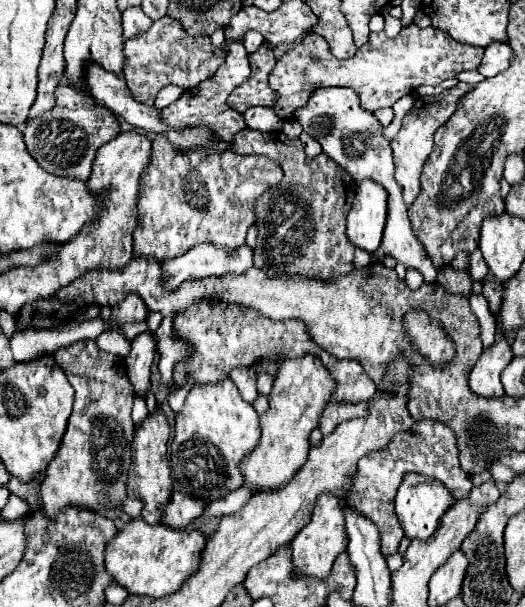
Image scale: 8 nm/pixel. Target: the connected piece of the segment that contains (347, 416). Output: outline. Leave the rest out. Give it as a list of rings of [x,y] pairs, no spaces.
[[[359,402],[359,404],[327,404],[321,420],[319,420],[319,430],[323,436],[329,436],[337,424],[357,418],[357,416],[365,416],[365,406],[367,402]]]

